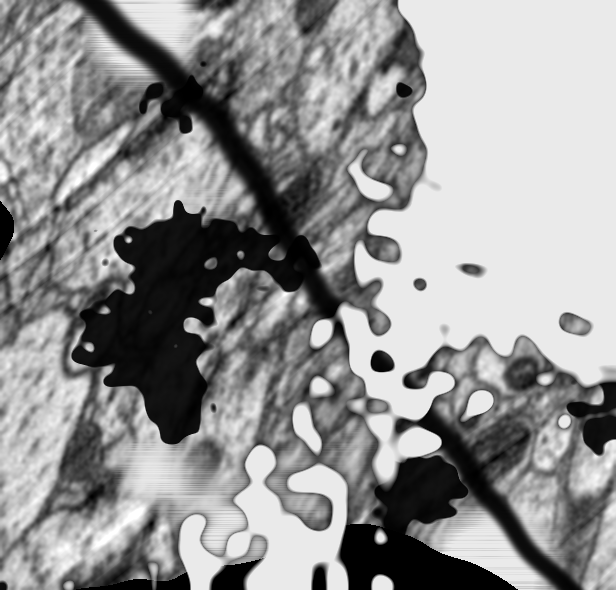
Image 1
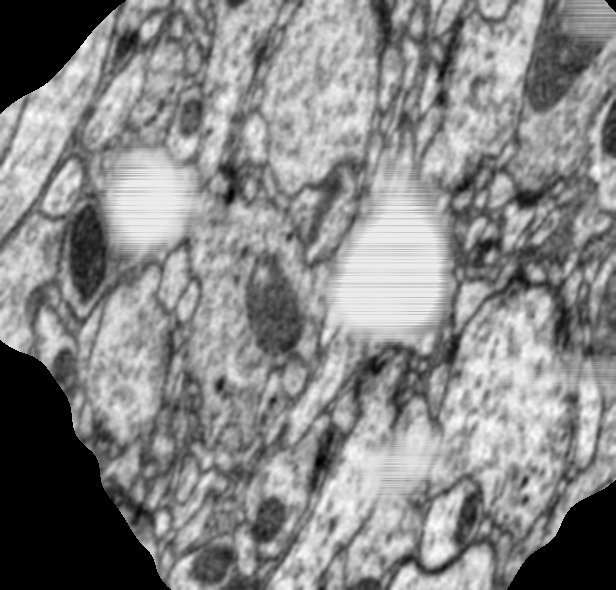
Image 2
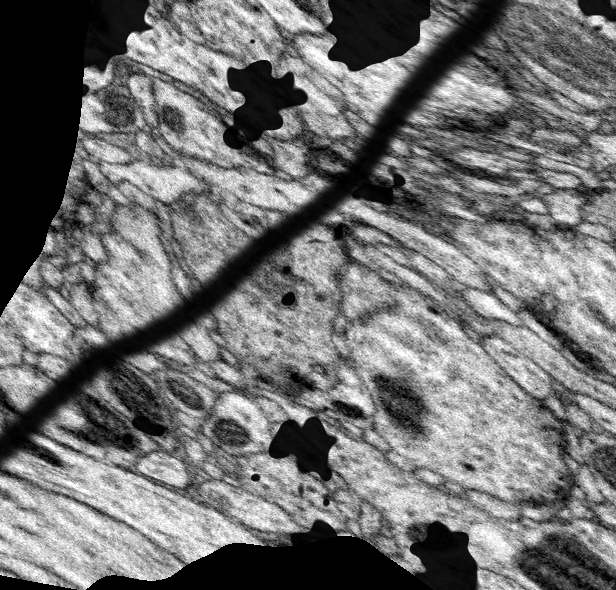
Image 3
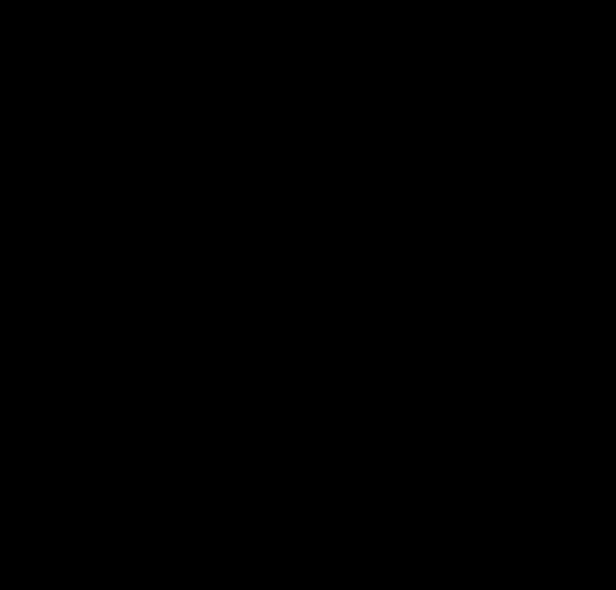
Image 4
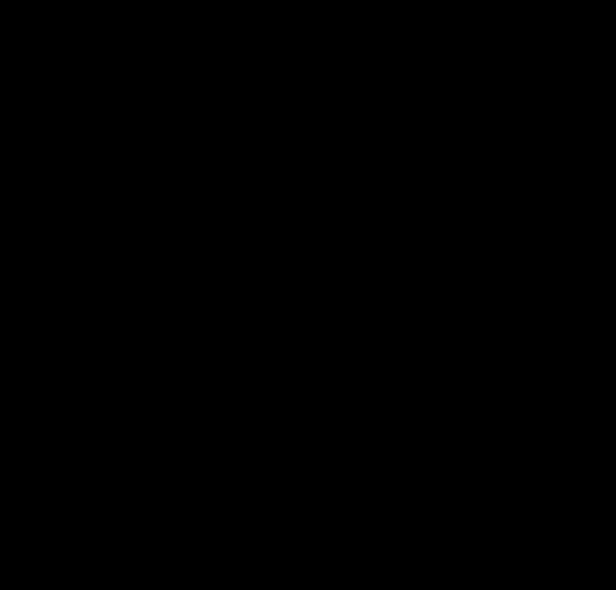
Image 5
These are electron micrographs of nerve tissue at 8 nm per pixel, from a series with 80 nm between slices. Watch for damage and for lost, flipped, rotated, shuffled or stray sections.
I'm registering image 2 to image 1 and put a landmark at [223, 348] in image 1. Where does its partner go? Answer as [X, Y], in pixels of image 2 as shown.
[338, 433]

